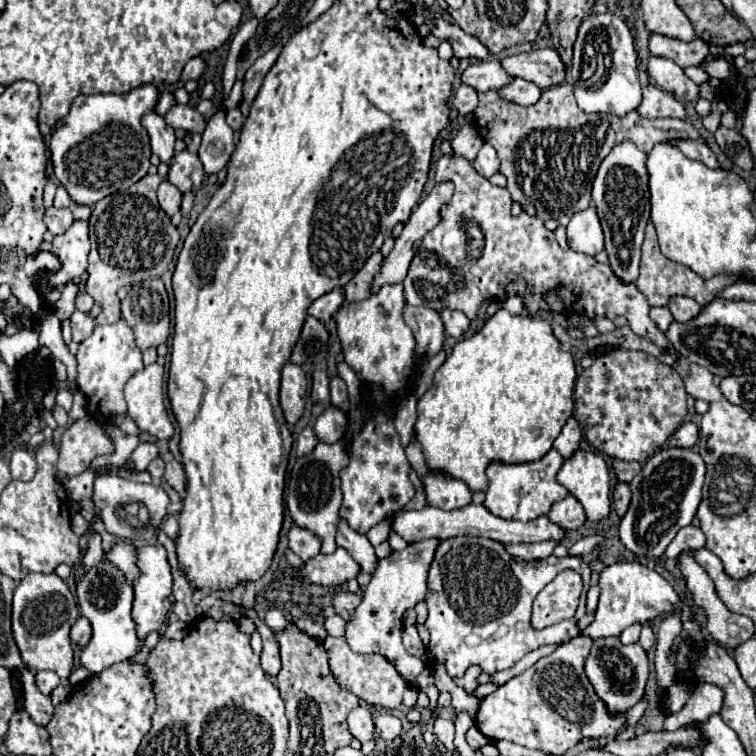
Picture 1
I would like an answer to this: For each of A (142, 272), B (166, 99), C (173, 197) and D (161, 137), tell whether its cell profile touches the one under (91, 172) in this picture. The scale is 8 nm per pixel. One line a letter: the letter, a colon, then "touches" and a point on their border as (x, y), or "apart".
A: touches (120, 190)
B: touches (156, 102)
C: apart
D: touches (146, 129)

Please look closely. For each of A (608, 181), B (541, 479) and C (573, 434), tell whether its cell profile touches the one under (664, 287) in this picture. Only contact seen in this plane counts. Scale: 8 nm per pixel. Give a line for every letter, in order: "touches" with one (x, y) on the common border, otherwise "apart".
A: touches (640, 251)
B: apart
C: apart

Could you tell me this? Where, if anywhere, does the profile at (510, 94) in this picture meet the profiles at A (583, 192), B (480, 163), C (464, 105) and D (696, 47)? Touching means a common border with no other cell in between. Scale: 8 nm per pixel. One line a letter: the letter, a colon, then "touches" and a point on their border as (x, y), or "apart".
A: touches (517, 103)
B: apart
C: apart
D: apart

